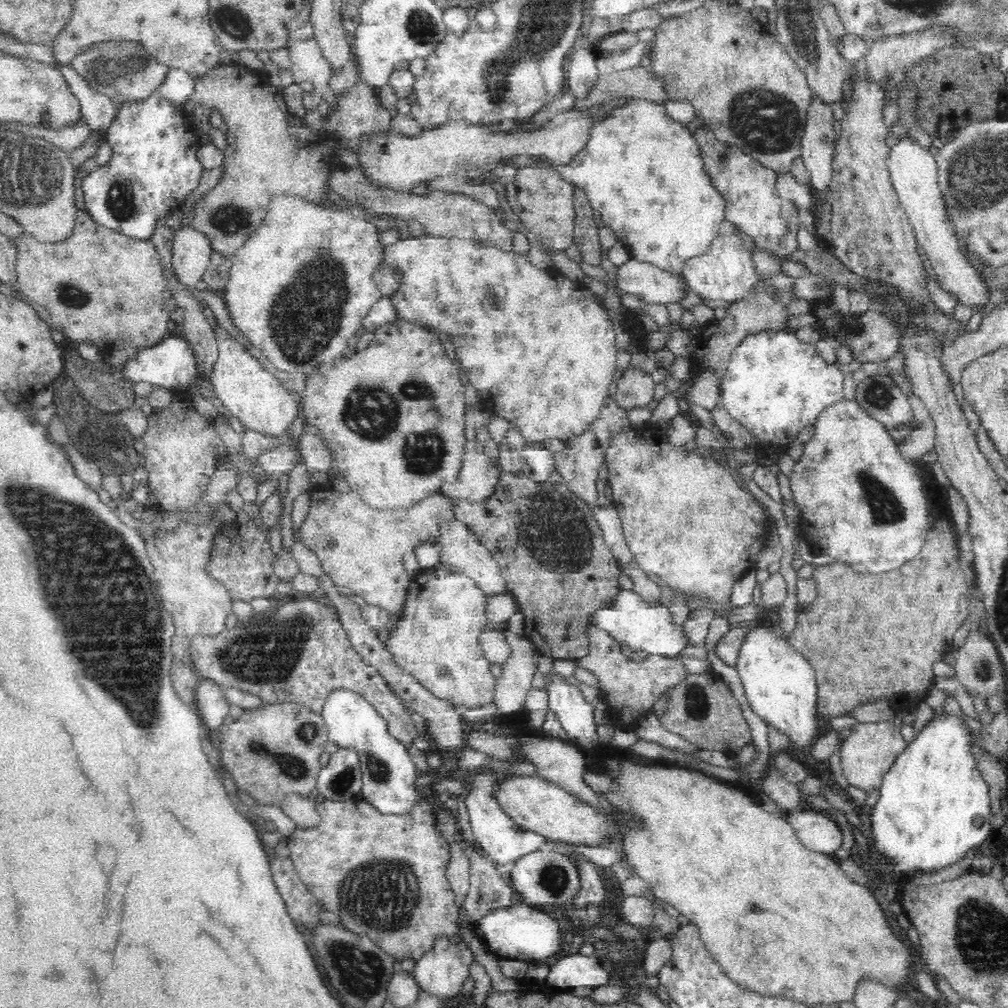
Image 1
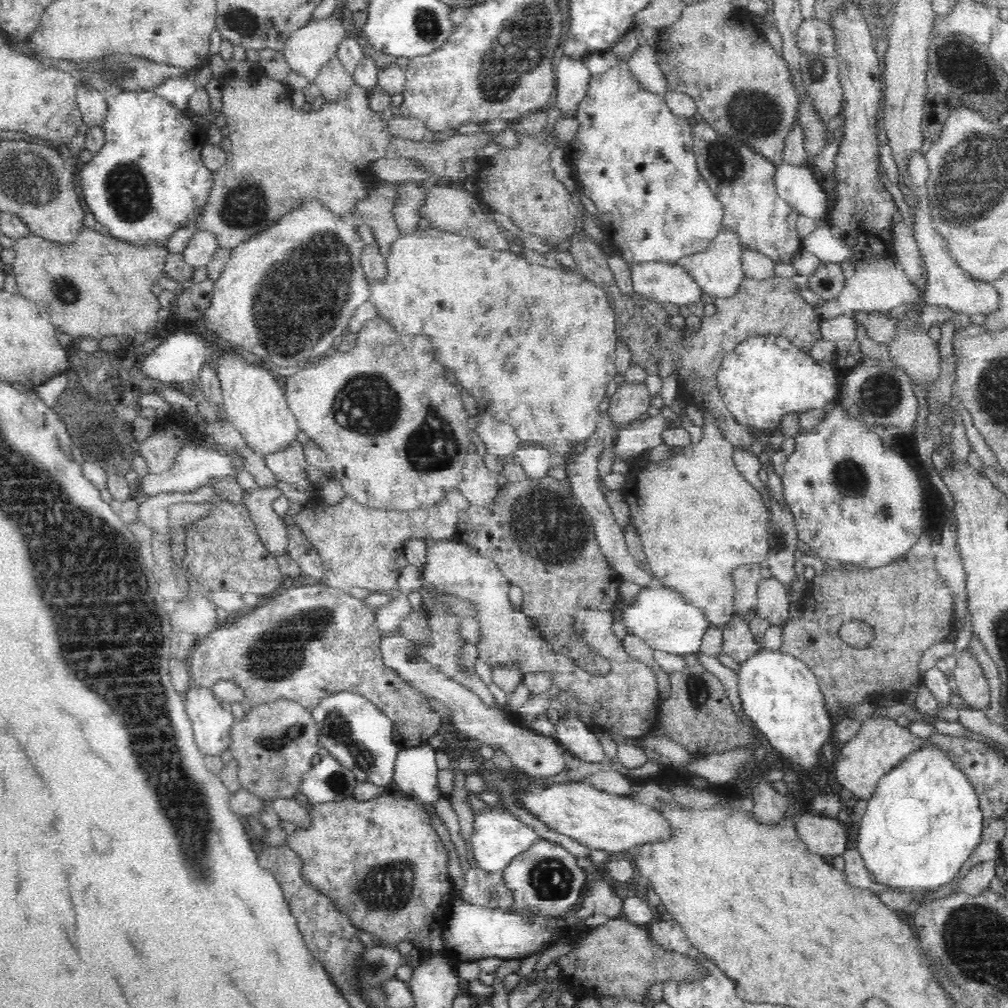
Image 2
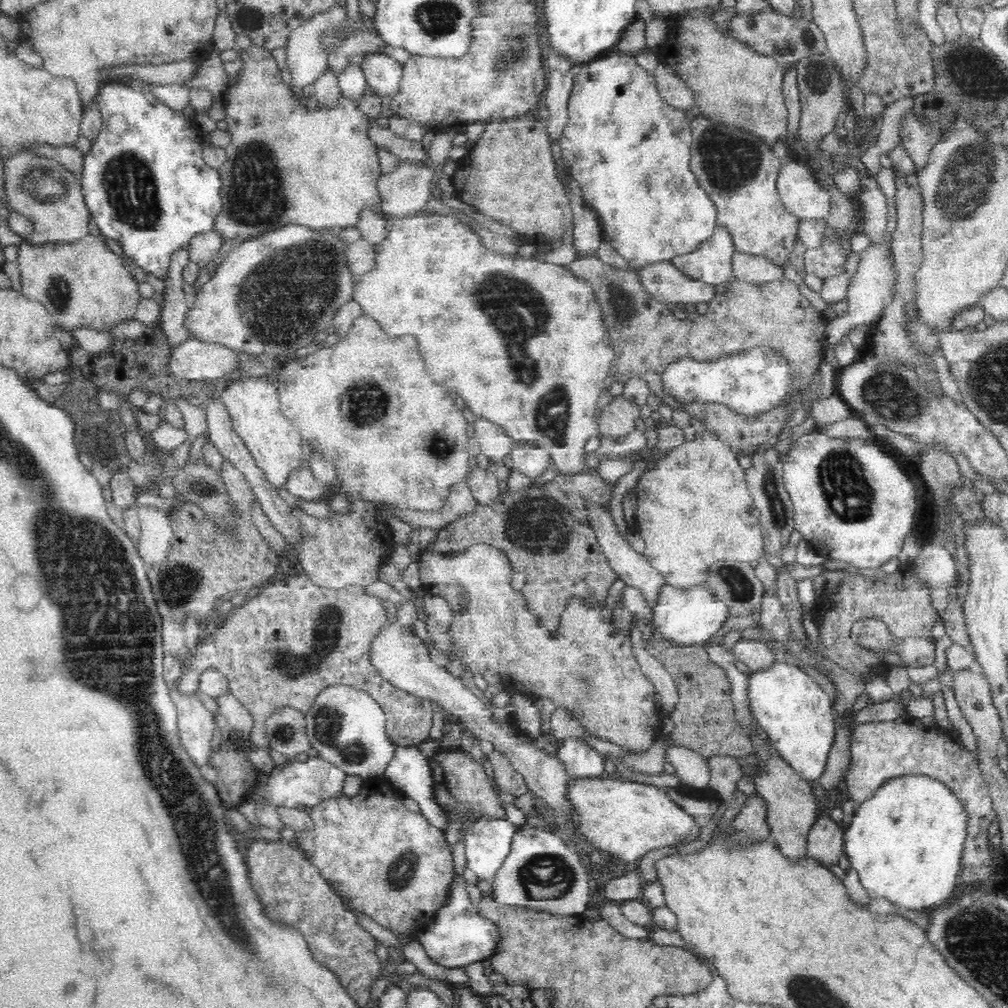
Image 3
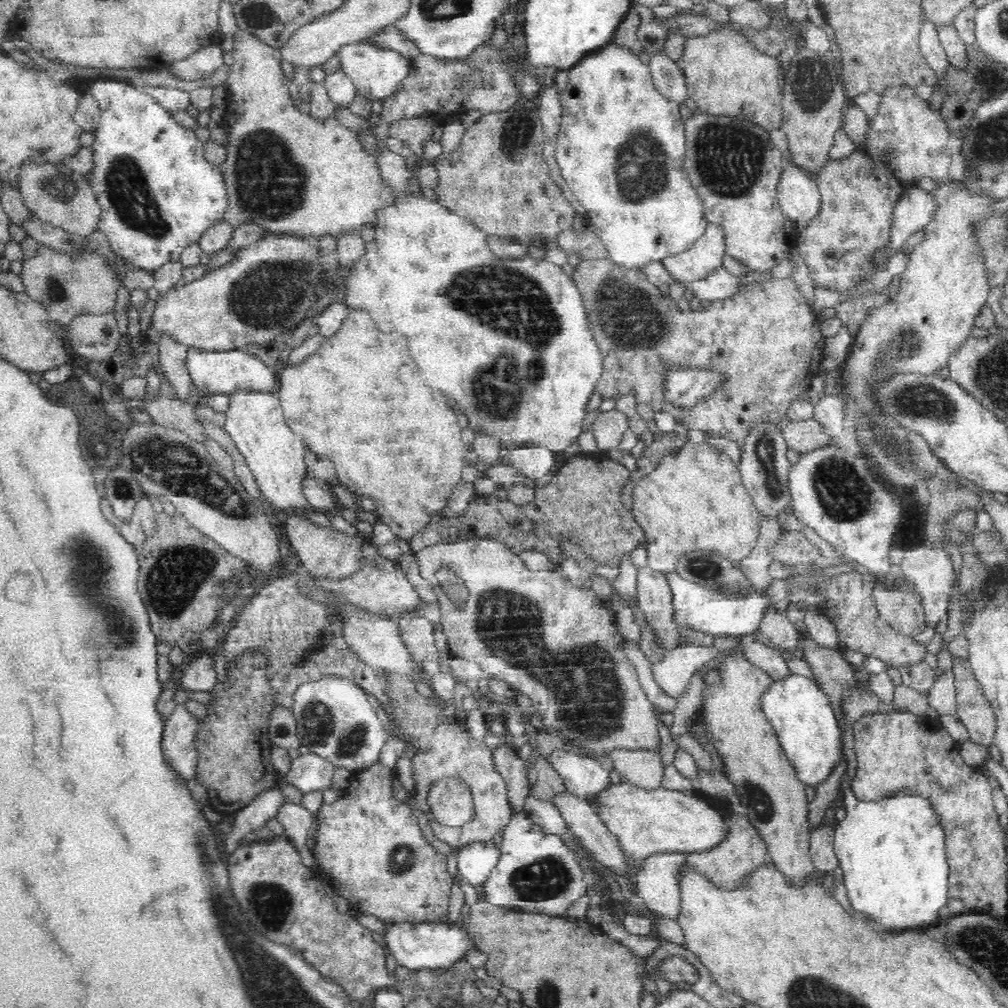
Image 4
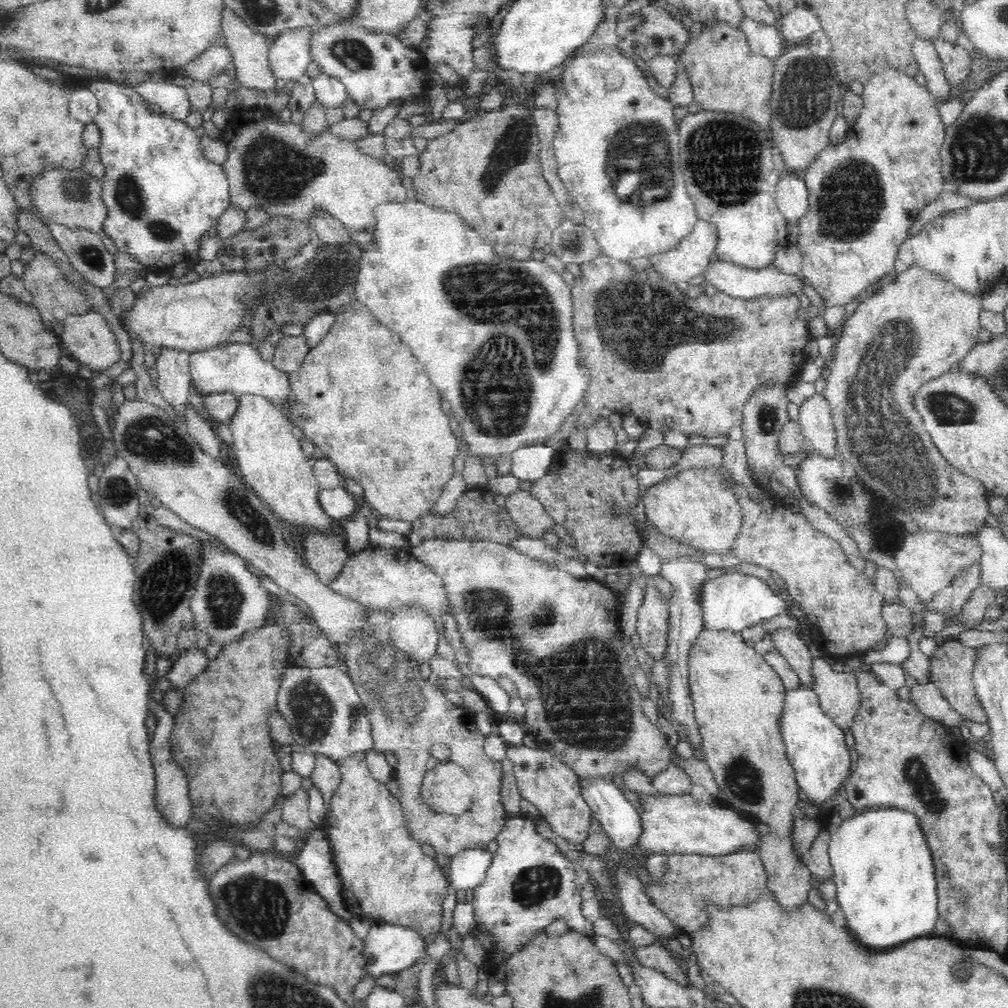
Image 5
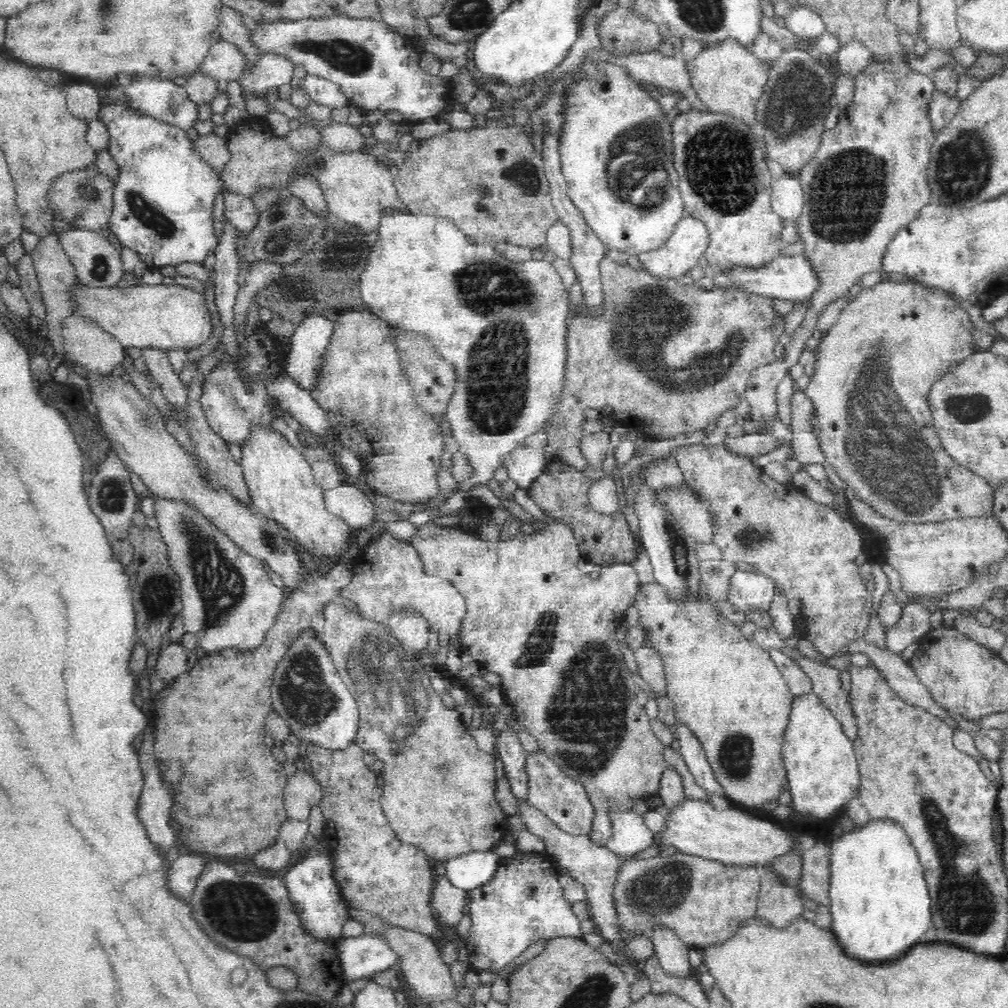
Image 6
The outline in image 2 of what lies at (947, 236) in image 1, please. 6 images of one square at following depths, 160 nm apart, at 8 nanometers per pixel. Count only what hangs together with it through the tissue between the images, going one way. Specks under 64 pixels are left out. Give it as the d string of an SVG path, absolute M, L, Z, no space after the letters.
M916 152L908 162L908 181L912 189L918 195L918 212L914 214L914 236L919 246L924 261L924 268L927 270L928 284L925 286L925 301L928 305L946 305L956 312L966 314L992 314L1000 310L1000 293L992 283L972 281L957 267L946 252L942 237L934 230L929 215L927 201L926 177L928 176L928 165L924 155Z

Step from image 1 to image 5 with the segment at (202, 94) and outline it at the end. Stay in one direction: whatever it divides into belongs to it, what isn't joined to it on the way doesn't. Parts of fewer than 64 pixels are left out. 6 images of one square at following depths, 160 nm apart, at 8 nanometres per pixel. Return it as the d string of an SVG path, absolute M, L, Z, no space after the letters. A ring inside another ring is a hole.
M228 8L223 9L221 33L226 37L227 48L233 57L232 64L234 64L236 71L235 78L242 86L265 92L277 90L280 87L278 81L270 73L270 67L268 67L269 45L265 43L264 35L249 28L236 12ZM267 106L236 107L230 110L227 122L222 130L222 142L227 146L229 154L221 165L228 177L231 203L244 211L251 206L262 205L270 216L290 215L311 222L311 212L318 207L324 207L343 222L348 231L372 232L377 223L376 206L406 202L410 198L409 187L402 183L400 174L393 174L393 170L387 167L383 160L360 152L356 142L340 139L328 130L318 137L310 138L300 125L293 122L280 124L276 112Z

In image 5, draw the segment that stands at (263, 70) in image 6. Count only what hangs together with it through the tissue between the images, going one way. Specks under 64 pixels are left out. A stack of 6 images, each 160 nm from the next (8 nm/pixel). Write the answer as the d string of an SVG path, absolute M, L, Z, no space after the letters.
M312 27L284 30L280 32L269 45L268 67L270 67L272 76L281 86L289 86L296 82L301 76L307 75L306 70L312 62L308 44L310 34L312 34Z

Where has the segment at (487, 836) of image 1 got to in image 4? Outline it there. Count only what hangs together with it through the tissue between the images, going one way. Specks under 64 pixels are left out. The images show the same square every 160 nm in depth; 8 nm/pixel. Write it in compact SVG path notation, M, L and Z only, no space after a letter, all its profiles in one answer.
M474 842L456 851L457 870L461 878L474 887L483 885L499 857L499 847L490 842Z

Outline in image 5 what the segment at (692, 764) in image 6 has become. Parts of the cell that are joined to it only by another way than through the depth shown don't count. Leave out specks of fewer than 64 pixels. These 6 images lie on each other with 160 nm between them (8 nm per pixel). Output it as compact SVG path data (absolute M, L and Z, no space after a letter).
M678 556L678 558L670 558L664 560L664 564L660 563L659 575L666 580L671 588L666 598L668 602L668 638L667 649L665 654L665 662L667 662L667 696L671 705L671 714L674 720L678 722L682 732L686 734L686 741L691 746L692 751L700 752L702 746L702 735L698 723L696 722L693 702L690 696L689 678L687 677L689 650L691 643L695 642L695 638L704 627L704 606L702 601L702 592L704 592L704 582L708 580L709 567L696 560L696 558L686 558L686 556Z

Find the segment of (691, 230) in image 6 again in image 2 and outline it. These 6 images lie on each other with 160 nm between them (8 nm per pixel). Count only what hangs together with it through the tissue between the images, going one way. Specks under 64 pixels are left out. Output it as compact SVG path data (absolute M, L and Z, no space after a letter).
M722 230L703 251L686 255L677 260L677 263L706 294L712 297L728 298L737 293L742 279L745 278L741 266L741 252L743 250L744 248L735 232Z

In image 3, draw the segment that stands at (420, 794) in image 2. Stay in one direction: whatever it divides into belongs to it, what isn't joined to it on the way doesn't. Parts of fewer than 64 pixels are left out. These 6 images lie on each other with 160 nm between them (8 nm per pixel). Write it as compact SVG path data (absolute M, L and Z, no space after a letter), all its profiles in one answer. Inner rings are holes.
M414 745L398 746L383 776L402 797L411 798L419 804L420 812L431 825L446 832L446 829L442 829L445 826L443 812L438 803L434 802L428 760ZM458 872L454 874L452 894L448 906L442 907L422 930L411 935L422 946L424 954L432 964L438 964L448 969L463 968L472 963L483 962L492 958L497 944L497 929L495 926L477 915L477 908L472 904L466 882Z

